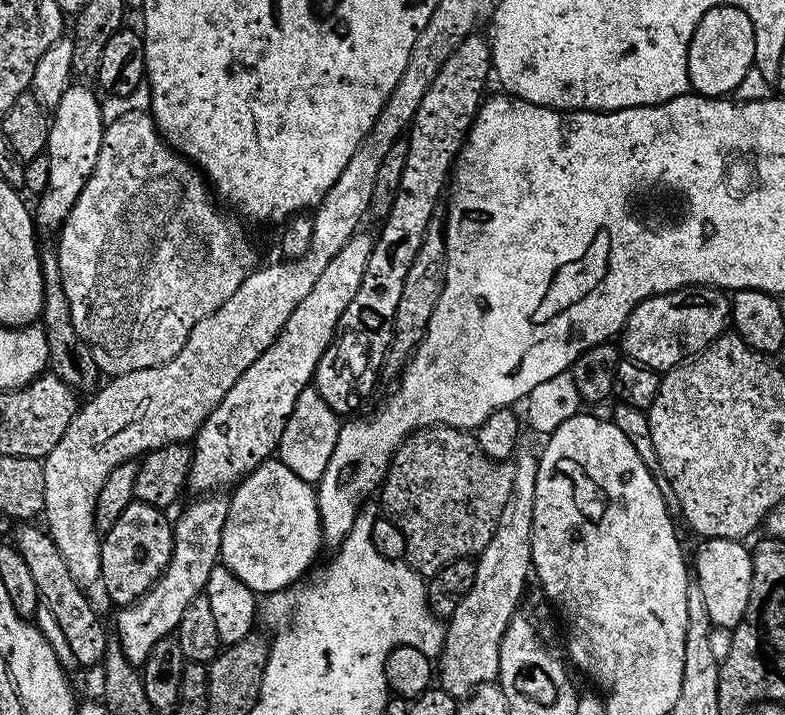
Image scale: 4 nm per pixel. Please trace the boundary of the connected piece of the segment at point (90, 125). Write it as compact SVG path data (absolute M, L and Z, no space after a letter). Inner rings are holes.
M72 82L62 95L61 102L54 109L54 119L49 130L46 159L49 162L49 186L39 197L40 209L34 212L34 219L41 229L52 234L60 229L70 218L86 182L92 176L96 165L96 154L100 151L106 131L104 108L92 88Z

